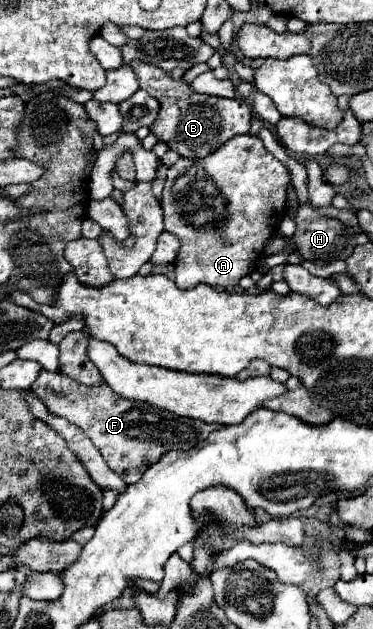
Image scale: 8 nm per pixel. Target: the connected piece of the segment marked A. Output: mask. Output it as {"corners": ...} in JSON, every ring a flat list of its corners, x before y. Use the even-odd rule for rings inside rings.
{"corners":[[251,134,227,140,207,158,179,158,167,172,161,198,165,230,181,240,181,248,173,262,177,274,175,284,179,288,195,288,199,282,205,282,209,286,231,288,237,286,245,274,253,272,263,256,265,242,277,232,277,224,285,214,289,182,287,168,265,150,259,136]]}

